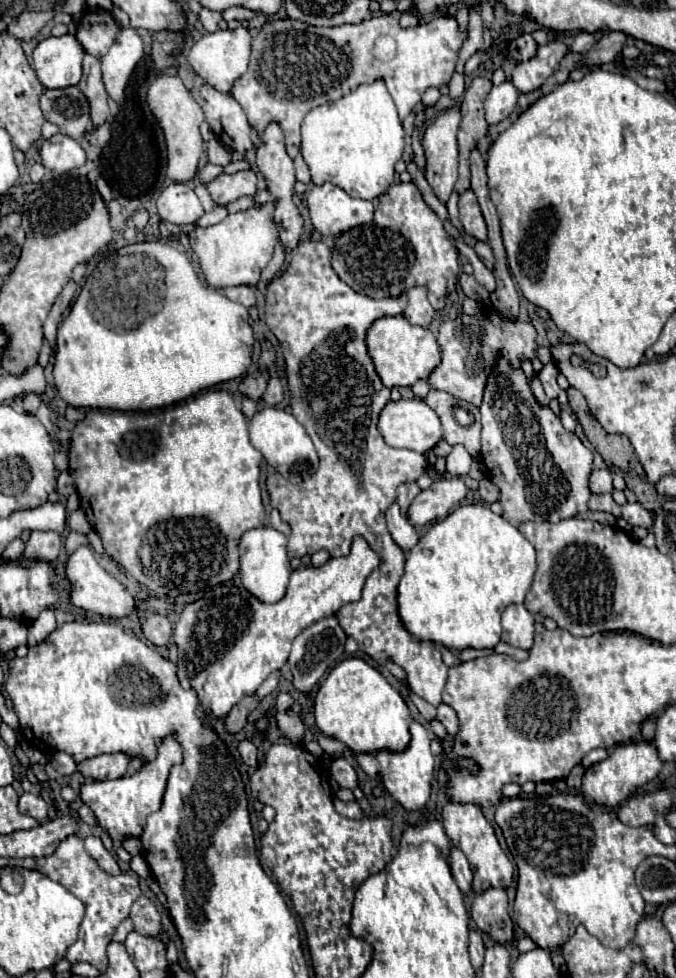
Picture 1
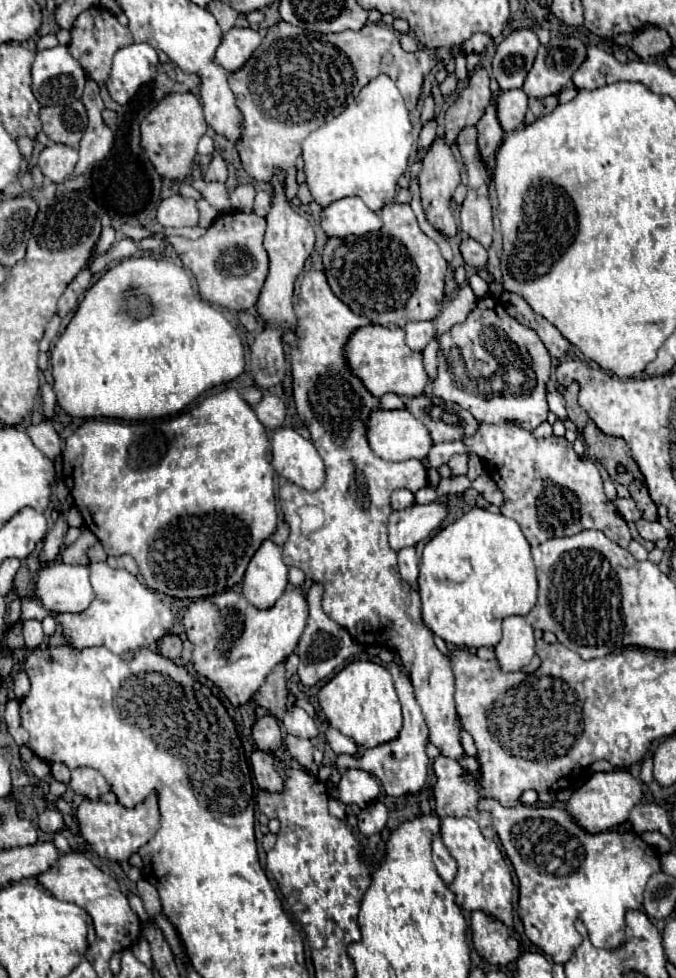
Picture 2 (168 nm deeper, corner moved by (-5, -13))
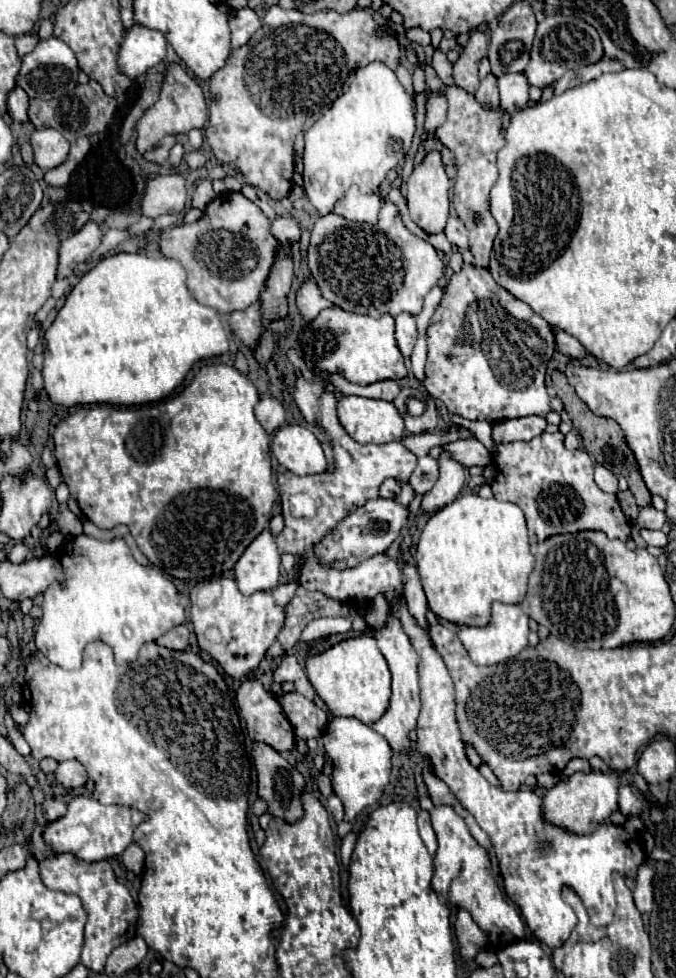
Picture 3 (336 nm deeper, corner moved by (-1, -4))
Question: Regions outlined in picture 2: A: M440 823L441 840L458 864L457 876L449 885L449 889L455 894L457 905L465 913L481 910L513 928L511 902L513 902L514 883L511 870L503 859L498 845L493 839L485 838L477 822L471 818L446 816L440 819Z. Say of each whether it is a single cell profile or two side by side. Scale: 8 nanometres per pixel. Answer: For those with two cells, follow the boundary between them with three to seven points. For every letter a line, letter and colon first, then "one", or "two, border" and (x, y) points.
A: one

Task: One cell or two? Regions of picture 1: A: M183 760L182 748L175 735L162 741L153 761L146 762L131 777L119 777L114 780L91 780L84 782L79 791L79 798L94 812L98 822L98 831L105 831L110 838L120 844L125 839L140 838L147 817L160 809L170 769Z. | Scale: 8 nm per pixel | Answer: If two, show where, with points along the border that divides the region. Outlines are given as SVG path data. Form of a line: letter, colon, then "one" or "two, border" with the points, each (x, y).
A: one

